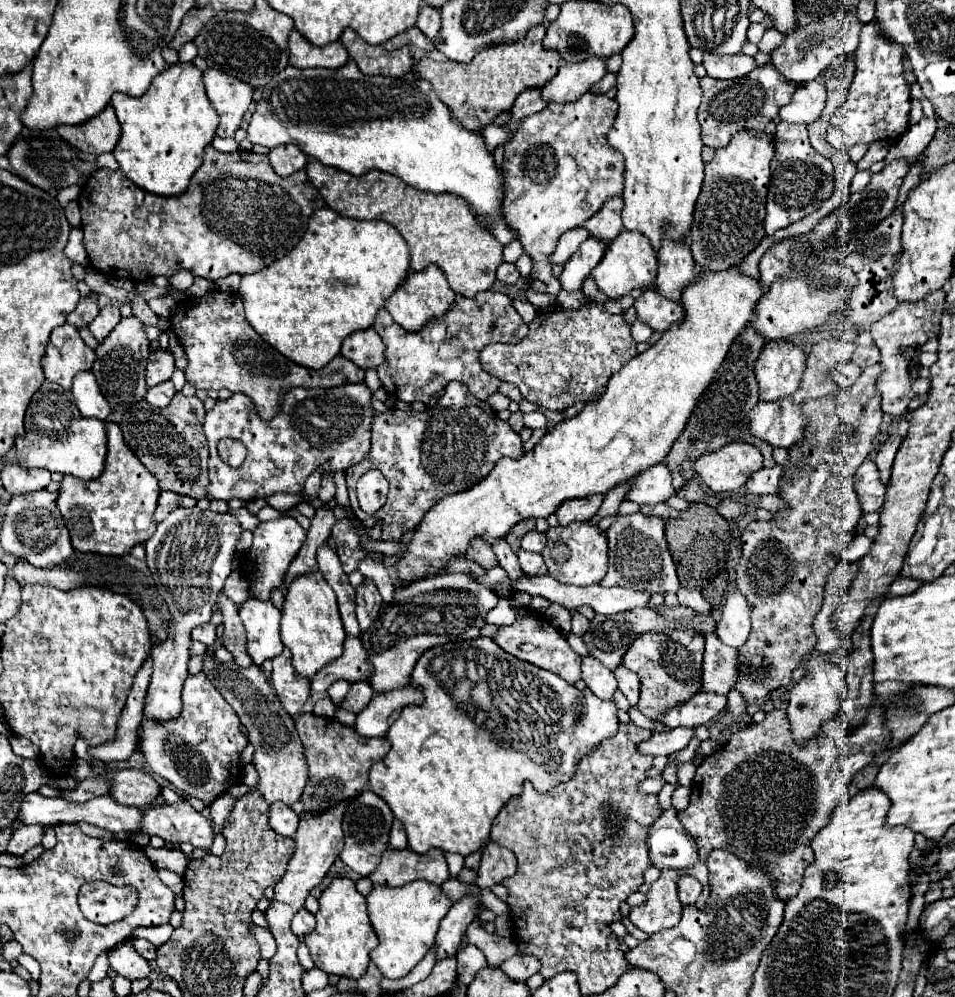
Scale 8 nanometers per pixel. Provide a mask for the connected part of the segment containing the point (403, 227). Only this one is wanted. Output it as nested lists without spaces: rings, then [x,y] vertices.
[[[310,159],[306,173],[322,193],[326,205],[340,215],[354,219],[384,219],[394,225],[408,243],[412,271],[422,271],[426,265],[436,263],[444,271],[454,293],[466,297],[490,289],[496,281],[496,269],[504,261],[502,245],[480,227],[464,199],[446,193],[416,191],[416,187],[406,185],[392,173],[376,169],[356,177],[336,167],[326,167],[316,159]]]

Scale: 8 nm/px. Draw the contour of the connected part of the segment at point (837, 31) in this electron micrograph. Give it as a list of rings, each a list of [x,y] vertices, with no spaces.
[[[838,11],[832,17],[826,17],[818,23],[810,23],[810,27],[798,27],[772,53],[772,63],[786,79],[794,83],[816,79],[834,57],[854,51],[854,47],[858,45],[860,27],[862,23],[856,19],[856,11]]]

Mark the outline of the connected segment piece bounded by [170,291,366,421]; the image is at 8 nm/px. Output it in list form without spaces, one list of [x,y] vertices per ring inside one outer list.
[[[210,291],[202,299],[186,297],[178,303],[178,309],[170,321],[188,357],[188,369],[184,371],[186,381],[194,383],[196,389],[230,389],[232,393],[242,391],[254,399],[258,415],[262,415],[266,421],[276,415],[276,405],[280,405],[280,391],[286,393],[292,387],[330,389],[346,383],[364,383],[366,371],[342,355],[336,355],[326,367],[318,371],[286,359],[246,323],[242,299],[238,293]]]

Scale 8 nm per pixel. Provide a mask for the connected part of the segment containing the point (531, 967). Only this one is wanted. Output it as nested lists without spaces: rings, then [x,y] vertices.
[[[516,953],[514,957],[506,959],[500,969],[510,975],[514,981],[526,981],[528,977],[532,977],[536,971],[540,971],[540,959],[534,955],[526,955],[526,953]]]

